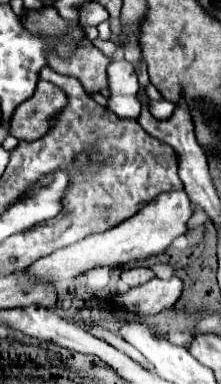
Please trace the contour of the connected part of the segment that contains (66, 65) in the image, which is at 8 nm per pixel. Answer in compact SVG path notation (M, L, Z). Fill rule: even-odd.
M88 44L78 46L78 50L68 60L60 60L56 56L50 58L52 70L78 78L80 82L84 82L84 90L90 94L100 94L100 90L108 86L106 68L110 64L112 64L112 58L104 56L100 50Z

